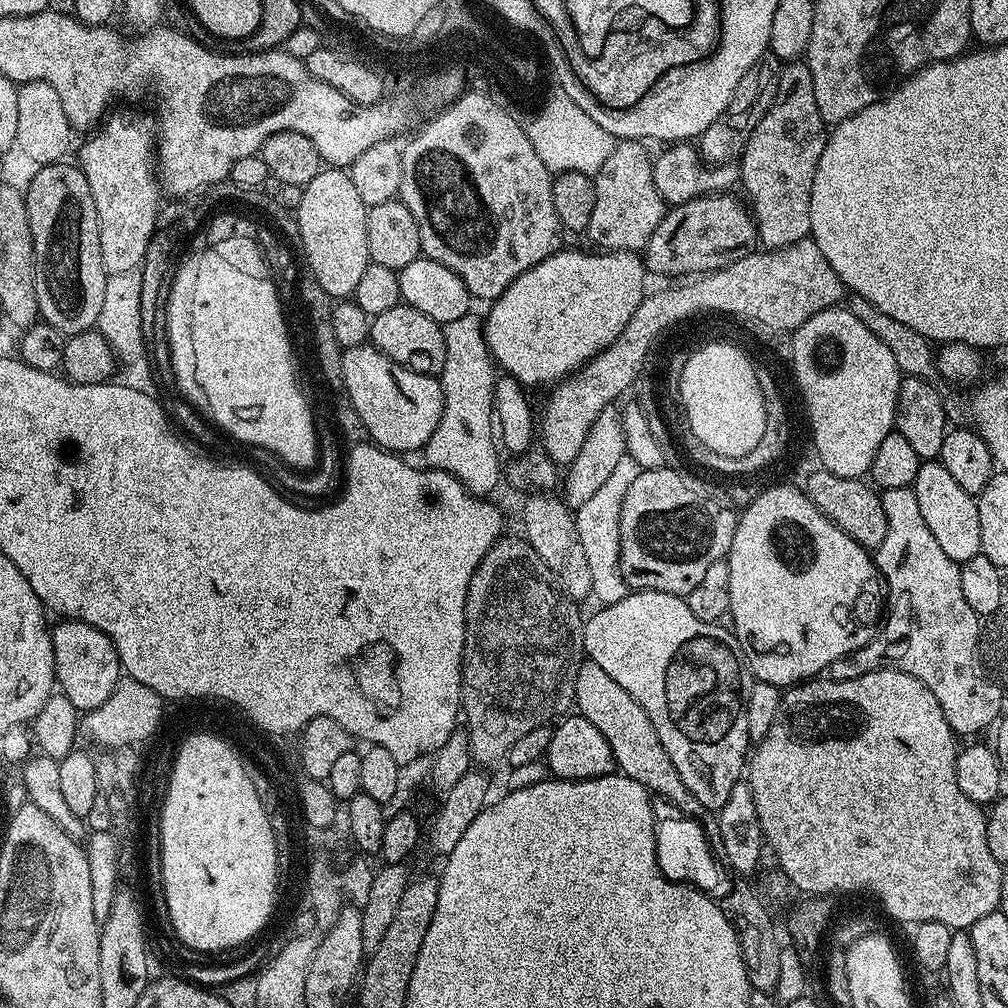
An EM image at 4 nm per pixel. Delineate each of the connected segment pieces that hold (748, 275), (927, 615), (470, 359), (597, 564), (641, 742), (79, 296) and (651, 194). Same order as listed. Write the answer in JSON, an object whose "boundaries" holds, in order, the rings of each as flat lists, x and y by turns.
{"boundaries":[[[812,239,800,240,796,244,791,244,785,248,773,248,771,250,753,250,748,255,742,257,740,260,734,261,734,268,729,268,728,272,719,273,718,276,712,277,712,279,704,280,704,283,694,284,689,288,677,289,673,292,664,292,664,295,653,296,651,300,648,300,647,304,640,304,638,310,634,310,634,318,630,318,630,322,626,322,626,326,622,330,622,334,618,334,618,338,614,338,614,342,610,346,606,346,606,350,602,350,593,360,588,361,579,372,573,372,567,380,563,381,555,389,556,392,548,400,548,405,544,408,544,417,538,420,538,444,544,447,544,452,553,460,556,464,561,466,567,466,572,463,572,459,578,454,578,450,582,450,582,442,586,442,586,434,590,430,590,426,594,422,594,418,598,418,598,414,602,414,602,410,617,403,616,399,623,394,624,391,631,389,636,381,632,376,636,375,636,370,640,368,641,360,644,360,644,353,648,350,648,344,651,344,652,336,656,336,656,333,660,332,664,328,665,324,672,323,672,320,680,319,682,316,687,316,689,312,695,312,698,308,725,308,732,312,748,313,748,316,759,317,762,321,767,321,768,324,775,325,778,328,792,327,793,324,799,324,806,322,806,318,814,318,814,314,818,314,822,310,827,308,835,308,845,299,846,289,844,283,838,278,838,274,834,274,834,270,830,266,830,262,826,262,826,258,822,258,822,250,818,250,818,246,812,241]],[[915,487,885,488,882,499,886,510,886,538,882,538,882,546,875,548,874,559,884,578,890,611,883,621,882,631,866,647,832,663,831,679,849,680,867,672,876,672,879,668,896,668,899,672,921,680,926,690,930,690,930,694,938,698,938,706,942,706,942,714,957,737,975,737,972,736,975,732,990,726,992,728,1000,720,1005,711,1003,708,1006,697,1004,689,994,682,981,679,972,669,970,648,979,642,982,635,981,617,977,616,974,610,970,610,970,605,962,595,960,565,946,558,946,553,943,552,942,546,938,546,934,534,930,534,930,526,926,526,926,518,922,518,922,509,918,506]],[[475,314,463,316,462,318,456,319,455,322,450,322,449,324,443,325,443,329,444,337,446,338,446,366,442,366,442,370,440,371,438,379,440,381,440,385,442,386,442,398,444,399,444,405,442,406,442,418,438,422,438,430,434,430,434,434,430,438,430,442,425,444,422,449,422,457,424,456,423,463,429,468,437,468,446,474,450,474,453,481,455,481,459,487,461,484,466,491,473,492,473,494,476,495,473,497,488,498,491,497,488,495,490,495,491,492,499,486,500,476,502,480,502,468,500,472,500,456,498,453,496,453,496,450,498,451,498,440,494,435,493,396,495,394,495,384,498,379,496,361,493,360,490,350,488,349,488,343,484,337,484,325,479,315,477,317]],[[625,454,614,465,614,471,606,478,606,483,600,489,594,490,594,495,581,508,575,509,578,539,582,542,582,550,586,553,586,562,590,566,590,582,592,596,600,599,601,605,622,602,630,591,620,572,620,515,626,498,626,490,630,490,634,478,638,478,641,468,634,458]],[[589,660,584,661,577,672,574,699,579,715,586,717,597,726,602,736,606,738,614,754,617,769,623,775,634,779,649,793,672,801,679,815,692,818,701,824,713,855,717,859,724,859,725,846,722,843,719,817,711,809,704,807,690,790,686,790,685,783,674,767,674,762,659,741,654,724,647,717,642,706,639,706,638,702,634,701,634,698,631,698,606,670]],[[57,162,35,169,24,192,30,218,30,234,34,238,36,255,36,297,43,323,56,327,63,334,87,332,97,327,96,319,102,310,102,294,106,294,108,273,102,266,98,210,94,210,94,194,86,174,75,163]],[[620,140,594,176,596,201,586,236,597,244,597,249,639,253,662,222,666,205,654,186,653,157,643,147,647,148,638,140]]]}

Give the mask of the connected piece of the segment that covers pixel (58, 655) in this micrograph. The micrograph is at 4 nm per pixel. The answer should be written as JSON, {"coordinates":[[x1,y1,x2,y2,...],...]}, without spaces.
{"coordinates":[[61,619,53,623,52,645,54,646,54,670,59,691,73,703,77,713,83,714,98,710,118,686,122,678,120,656,116,653,114,642,102,630,81,620]]}

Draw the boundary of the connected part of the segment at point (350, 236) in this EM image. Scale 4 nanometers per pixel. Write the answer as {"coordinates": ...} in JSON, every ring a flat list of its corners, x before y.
{"coordinates":[[335,166,325,167,310,182,303,185,302,202,294,209,296,228,300,231,300,244,304,247,304,256,308,259,307,271,316,279,318,286,326,290,326,294,333,298,351,297,352,291,362,279,362,273,370,263,368,247,366,246,366,218,368,205,362,202,354,182,350,182,347,171]]}

